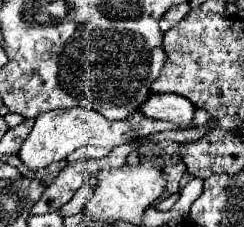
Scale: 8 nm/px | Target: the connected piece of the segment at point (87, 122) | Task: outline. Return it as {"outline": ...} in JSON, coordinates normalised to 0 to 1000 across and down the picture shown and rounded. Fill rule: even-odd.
{"outline":[[[279,476],[279,485],[205,485],[180,493],[148,520],[148,546],[123,581],[123,608],[90,634],[74,687],[82,705],[123,740],[123,749],[156,749],[156,740],[189,740],[213,714],[246,714],[270,705],[279,678],[295,678],[311,652],[328,643],[426,643],[426,652],[467,652],[484,634],[516,634],[533,617],[557,608],[590,608],[607,590],[631,581],[664,581],[664,573],[762,573],[836,551],[861,524],[861,507],[836,480],[803,480],[783,555],[705,546],[705,537],[664,537],[664,529],[631,529],[607,520],[590,502],[574,502],[566,485],[541,493],[525,520],[508,529],[434,529],[410,493],[393,485],[344,485],[344,476]]]}

